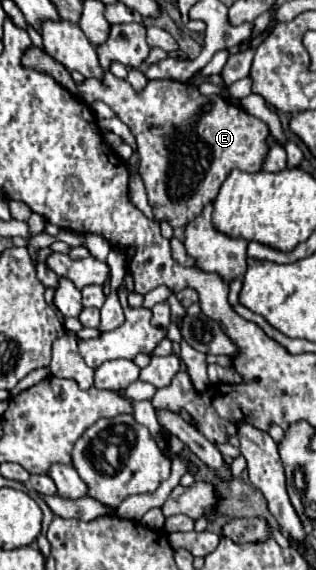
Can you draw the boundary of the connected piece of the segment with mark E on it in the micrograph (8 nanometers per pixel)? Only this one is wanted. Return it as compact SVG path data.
M34 45L22 55L22 65L34 71L48 73L58 85L68 89L72 95L80 95L86 103L104 101L108 107L114 109L114 113L130 127L132 135L136 137L136 145L140 151L140 177L144 181L148 203L154 211L154 217L156 221L168 221L172 227L184 227L190 221L194 221L194 217L202 211L202 207L214 201L222 181L228 177L232 169L238 167L240 171L246 171L246 173L260 171L260 165L268 153L266 123L248 115L242 107L232 105L220 95L206 97L192 85L184 87L180 93L166 93L166 81L148 81L142 93L134 93L128 81L114 77L110 71L106 71L100 79L88 77L82 83L76 83L70 71L58 59L46 53L46 49L40 49Z

